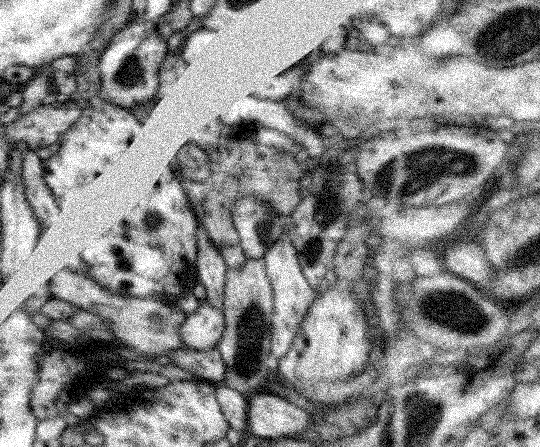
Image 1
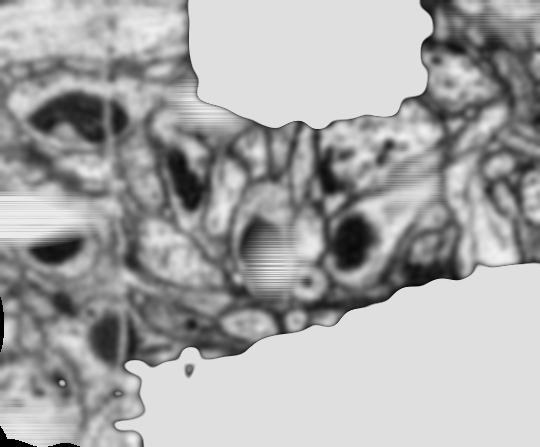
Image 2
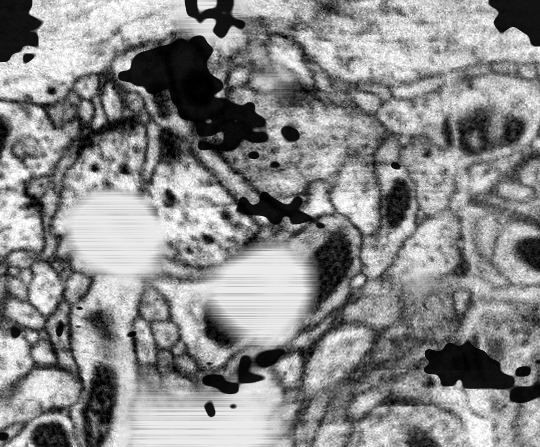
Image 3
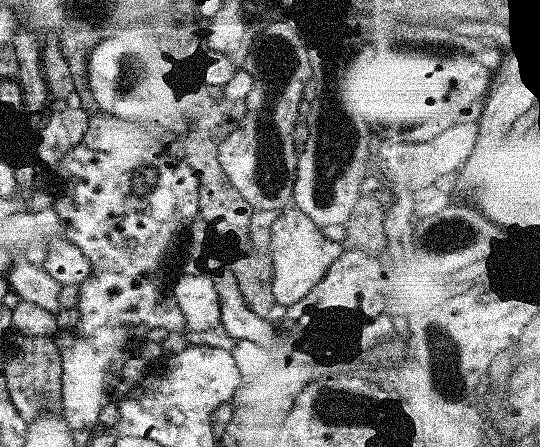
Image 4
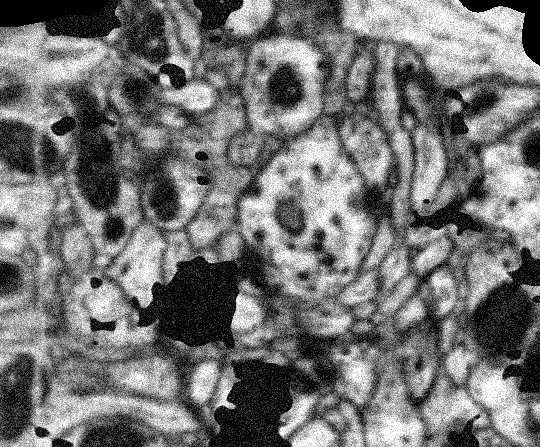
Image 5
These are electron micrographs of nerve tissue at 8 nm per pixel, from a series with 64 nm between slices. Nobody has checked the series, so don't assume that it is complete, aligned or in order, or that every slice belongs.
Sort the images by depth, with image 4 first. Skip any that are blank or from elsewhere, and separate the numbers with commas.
4, 5, 1, 2, 3

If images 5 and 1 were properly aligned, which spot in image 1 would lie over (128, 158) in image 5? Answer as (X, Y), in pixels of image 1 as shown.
(300, 179)

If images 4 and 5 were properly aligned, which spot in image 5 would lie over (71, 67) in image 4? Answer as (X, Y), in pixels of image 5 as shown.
(347, 63)

